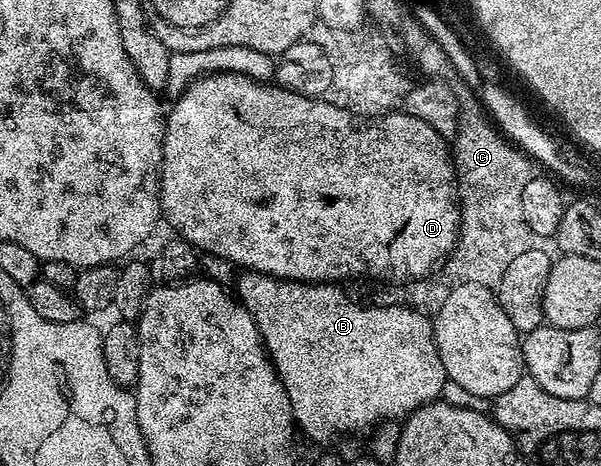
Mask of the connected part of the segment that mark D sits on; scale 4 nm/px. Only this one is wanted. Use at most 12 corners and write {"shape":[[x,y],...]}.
{"shape":[[209,72],[163,125],[159,206],[279,280],[420,276],[448,141]]}

